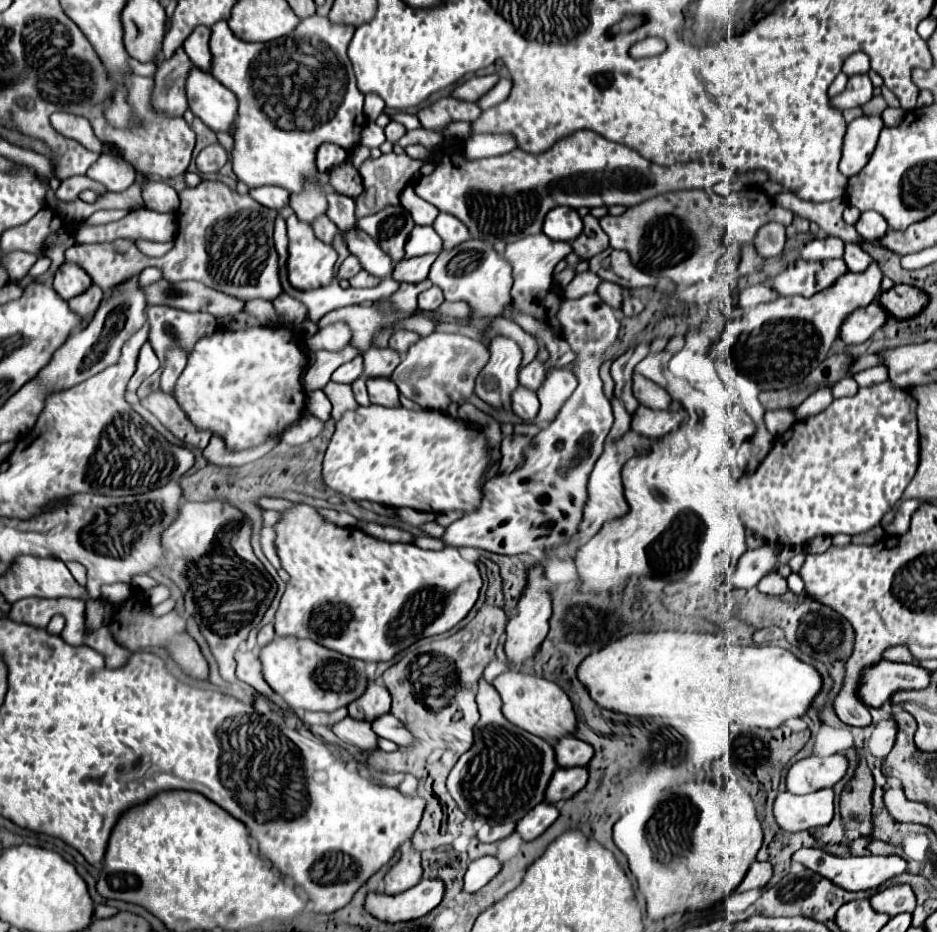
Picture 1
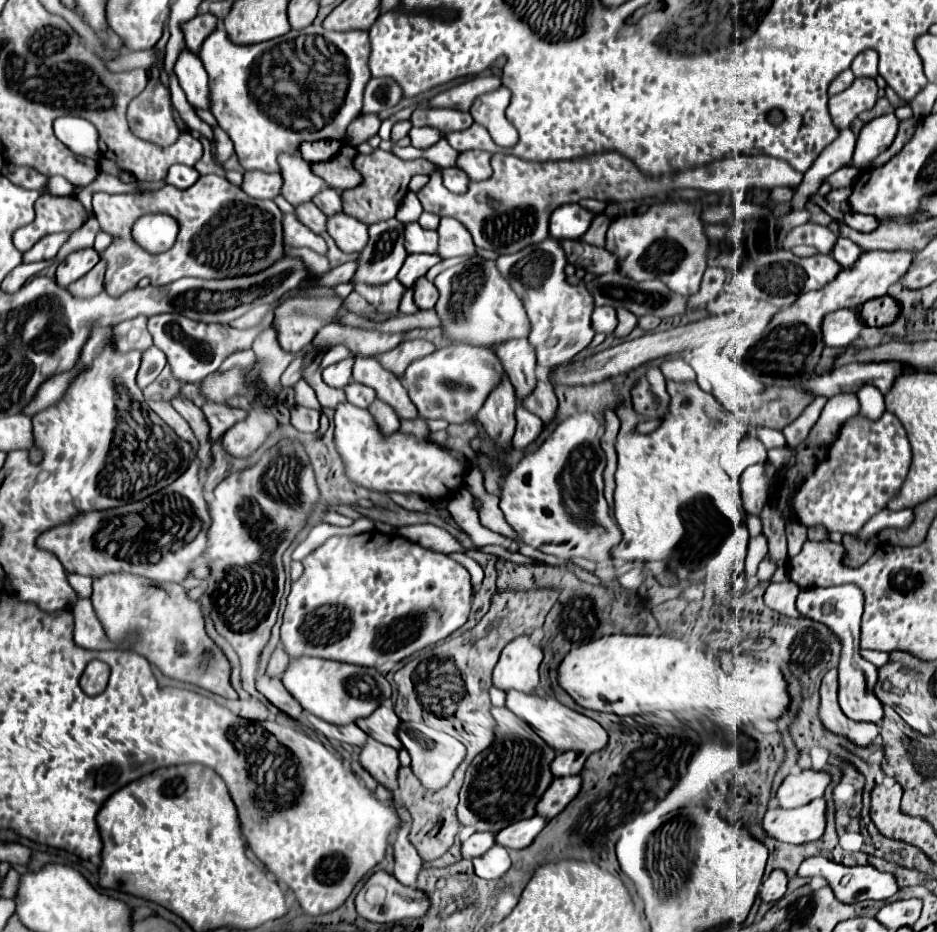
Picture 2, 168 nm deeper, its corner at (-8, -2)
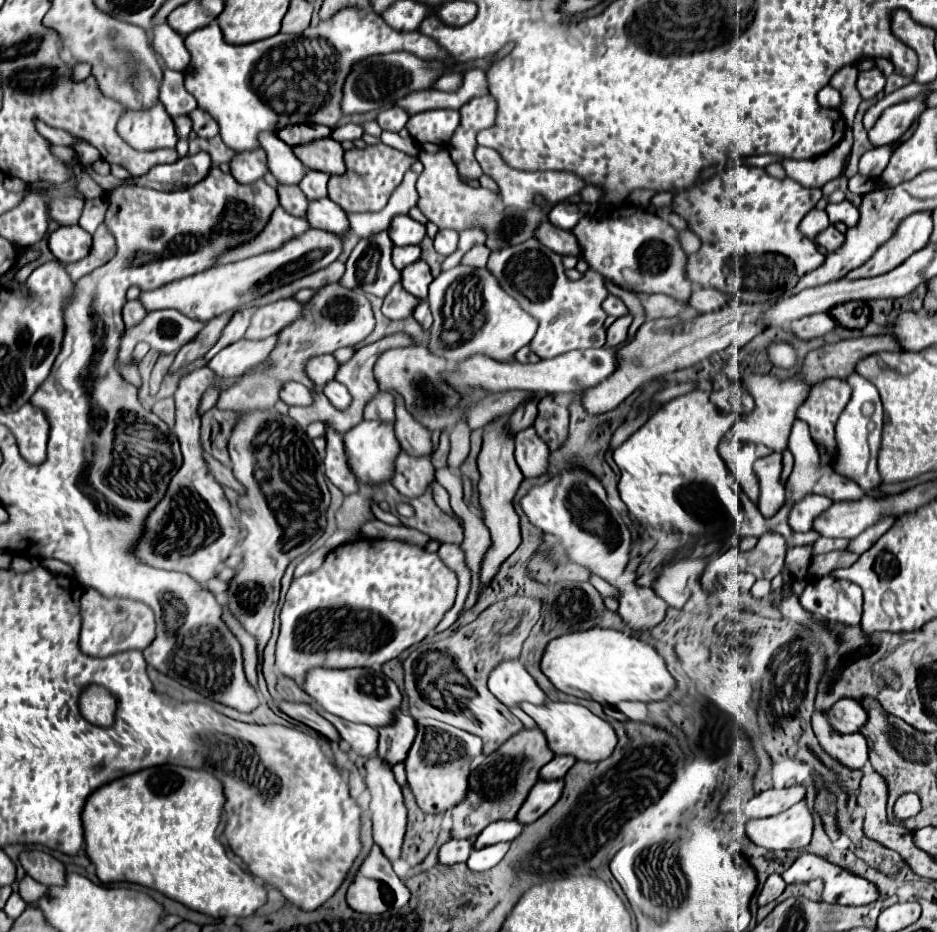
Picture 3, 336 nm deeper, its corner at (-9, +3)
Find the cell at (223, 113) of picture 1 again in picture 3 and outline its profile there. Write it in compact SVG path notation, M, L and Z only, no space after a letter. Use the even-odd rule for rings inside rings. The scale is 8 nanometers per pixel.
M167 24L153 26L153 48L171 70L183 72L191 62L191 56L183 44L183 36L179 36L179 32Z

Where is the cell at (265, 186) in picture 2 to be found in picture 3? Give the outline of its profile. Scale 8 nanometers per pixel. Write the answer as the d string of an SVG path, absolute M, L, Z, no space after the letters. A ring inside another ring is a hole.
M255 148L255 152L237 152L231 158L229 166L231 166L231 174L237 178L237 182L241 182L241 184L255 182L255 180L263 178L263 174L267 172L265 152L261 148Z

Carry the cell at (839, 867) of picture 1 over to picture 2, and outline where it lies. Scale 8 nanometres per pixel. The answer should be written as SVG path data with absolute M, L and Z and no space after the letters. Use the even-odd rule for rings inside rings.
M808 857L806 861L802 861L800 869L798 869L800 877L824 877L828 881L828 885L832 887L834 895L838 901L842 903L858 903L864 899L890 899L896 891L898 891L898 881L896 875L880 871L872 865L858 865L858 867L846 867L840 863L834 863L826 857Z

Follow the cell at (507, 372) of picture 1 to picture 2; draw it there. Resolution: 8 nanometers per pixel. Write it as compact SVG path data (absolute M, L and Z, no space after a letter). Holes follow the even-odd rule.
M504 375L498 387L490 391L486 403L476 415L476 419L484 425L490 439L498 441L502 447L510 447L512 441L514 427L516 427L516 419L514 419L516 405L518 405L516 389L510 377Z

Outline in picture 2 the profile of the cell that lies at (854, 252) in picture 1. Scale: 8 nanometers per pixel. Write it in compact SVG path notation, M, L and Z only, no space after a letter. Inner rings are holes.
M840 237L838 243L834 245L832 255L842 265L842 269L850 269L854 265L854 261L858 261L858 257L862 255L862 249L858 249L858 245L854 245L854 241Z

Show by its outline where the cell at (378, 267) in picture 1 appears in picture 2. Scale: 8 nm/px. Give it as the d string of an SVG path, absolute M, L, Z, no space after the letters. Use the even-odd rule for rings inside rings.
M346 213L328 217L328 233L346 253L360 253L368 241L368 225Z

